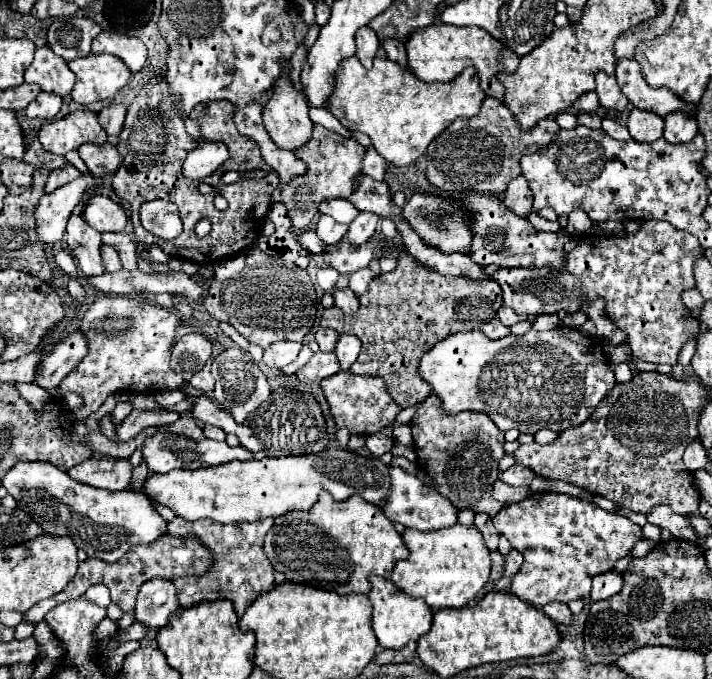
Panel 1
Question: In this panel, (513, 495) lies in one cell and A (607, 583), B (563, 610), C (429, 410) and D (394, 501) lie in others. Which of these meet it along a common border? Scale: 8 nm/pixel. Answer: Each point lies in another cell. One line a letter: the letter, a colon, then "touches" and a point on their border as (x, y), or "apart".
A: apart
B: apart
C: touches (492, 496)
D: apart

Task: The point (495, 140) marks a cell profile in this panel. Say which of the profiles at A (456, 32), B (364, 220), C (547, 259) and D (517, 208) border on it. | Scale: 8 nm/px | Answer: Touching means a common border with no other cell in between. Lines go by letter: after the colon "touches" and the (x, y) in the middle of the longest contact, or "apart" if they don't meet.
A: touches (496, 99)
B: apart
C: touches (479, 194)
D: touches (508, 183)

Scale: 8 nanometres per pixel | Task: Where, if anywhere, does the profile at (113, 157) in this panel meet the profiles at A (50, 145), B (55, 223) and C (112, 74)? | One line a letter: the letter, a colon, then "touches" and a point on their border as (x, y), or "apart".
A: touches (92, 143)
B: touches (93, 174)
C: apart

